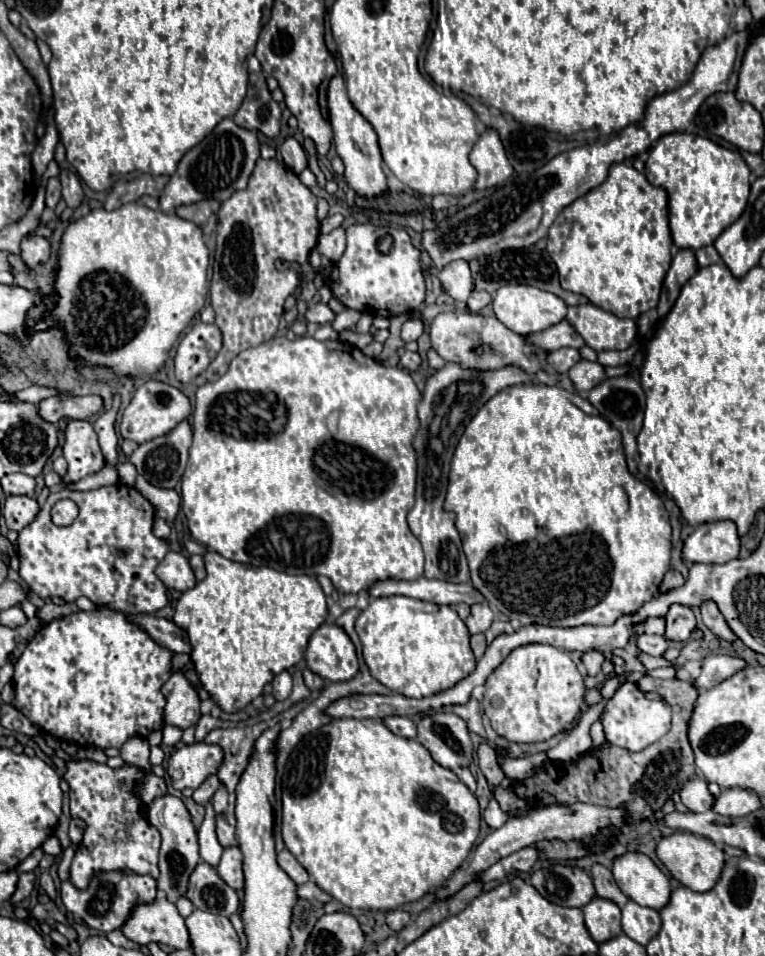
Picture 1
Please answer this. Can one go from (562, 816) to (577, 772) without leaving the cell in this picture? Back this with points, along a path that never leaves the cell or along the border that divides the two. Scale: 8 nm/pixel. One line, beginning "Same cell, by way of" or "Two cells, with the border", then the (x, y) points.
Two cells, with the border (546, 804), (548, 806), (554, 804), (569, 806), (573, 805), (573, 803), (583, 802), (606, 808), (623, 809), (626, 813), (626, 822), (629, 825)

